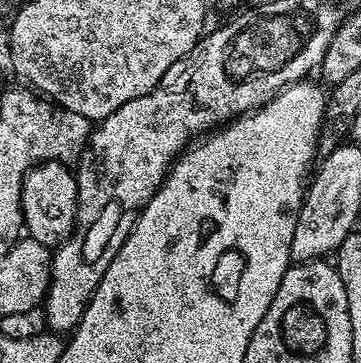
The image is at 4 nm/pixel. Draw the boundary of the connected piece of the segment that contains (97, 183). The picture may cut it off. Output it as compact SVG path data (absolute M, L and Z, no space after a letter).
M321 23L316 28L317 37L313 37L313 41L309 41L309 45L305 45L305 49L301 49L301 53L297 53L297 57L293 57L293 61L289 61L289 65L285 65L281 73L269 73L269 77L261 77L257 73L257 81L245 81L245 85L233 85L233 81L229 81L229 77L225 77L225 73L217 69L217 53L213 53L213 41L202 36L197 46L183 55L183 59L175 59L175 63L167 67L167 75L163 75L163 79L159 79L157 86L147 91L147 95L139 95L139 99L131 99L131 103L123 103L119 111L111 111L111 115L101 118L96 128L90 132L89 143L75 169L78 193L77 219L73 233L52 250L51 279L43 302L45 323L52 332L61 335L64 334L64 329L71 331L80 323L83 311L89 306L111 259L115 259L119 247L123 247L123 243L129 238L138 213L164 183L174 161L185 152L190 142L255 109L263 108L288 85L304 81L320 70L323 55L327 55L327 47L335 35L337 25Z

